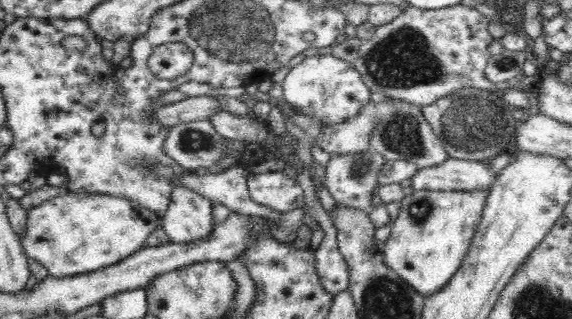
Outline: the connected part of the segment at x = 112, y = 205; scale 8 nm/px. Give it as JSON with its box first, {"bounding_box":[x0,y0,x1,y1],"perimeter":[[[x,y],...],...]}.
{"bounding_box":[19,190,162,278],"perimeter":[[[70,190],[58,191],[54,198],[27,213],[26,235],[19,239],[20,245],[28,260],[40,262],[40,265],[46,267],[48,274],[56,278],[94,272],[128,258],[146,246],[148,235],[161,227],[162,217],[126,197]]]}

